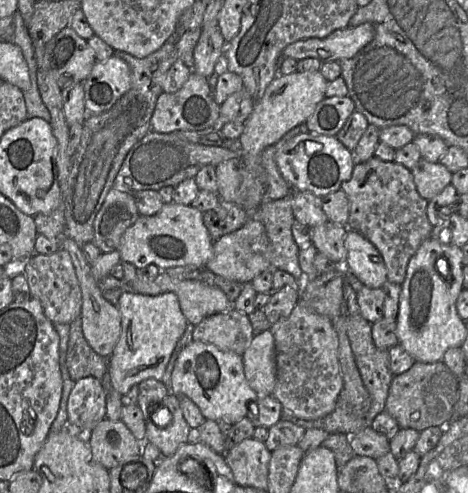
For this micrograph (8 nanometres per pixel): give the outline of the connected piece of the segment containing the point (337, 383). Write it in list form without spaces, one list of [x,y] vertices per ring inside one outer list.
[[[299,300],[291,314],[270,328],[276,349],[276,383],[272,393],[283,407],[298,418],[316,420],[331,413],[343,389],[343,379],[339,362],[339,341],[331,319],[312,311]]]

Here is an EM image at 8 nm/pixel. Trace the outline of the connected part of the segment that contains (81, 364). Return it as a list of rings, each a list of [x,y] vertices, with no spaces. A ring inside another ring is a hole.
[[[80,316],[70,323],[66,365],[73,381],[88,376],[102,381],[103,374],[107,371],[106,359],[90,347],[83,335]]]

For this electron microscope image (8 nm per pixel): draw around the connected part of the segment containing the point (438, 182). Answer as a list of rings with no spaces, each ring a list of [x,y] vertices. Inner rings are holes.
[[[420,158],[410,172],[418,194],[427,201],[451,184],[452,172],[440,162],[428,162]]]

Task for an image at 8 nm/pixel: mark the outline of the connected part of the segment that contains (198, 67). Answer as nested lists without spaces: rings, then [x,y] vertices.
[[[218,25],[202,27],[193,53],[194,67],[192,71],[209,78],[214,73],[215,65],[223,55],[226,44]]]

